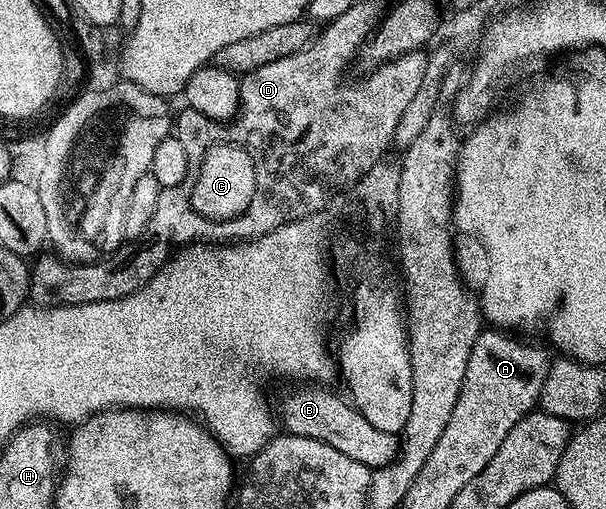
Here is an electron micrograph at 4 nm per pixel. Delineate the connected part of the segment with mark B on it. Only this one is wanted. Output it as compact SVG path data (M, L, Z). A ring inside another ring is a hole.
M323 384L292 386L295 387L280 400L279 410L277 406L277 418L286 433L321 440L321 444L329 444L329 448L337 448L337 452L345 452L345 456L372 468L389 464L399 455L400 435L373 428L346 397L338 398Z

